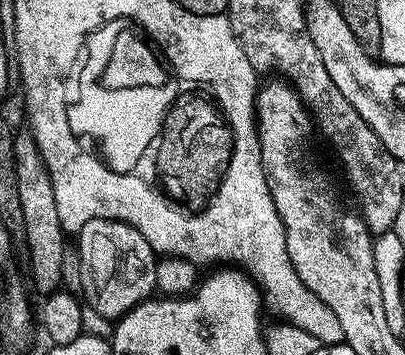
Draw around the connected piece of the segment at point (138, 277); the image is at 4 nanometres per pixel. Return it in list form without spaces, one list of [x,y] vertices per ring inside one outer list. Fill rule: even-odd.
[[[97,218],[93,222],[82,224],[78,232],[80,268],[77,277],[83,287],[82,299],[87,306],[97,310],[105,319],[115,322],[156,291],[157,254],[149,246],[149,242],[145,242],[145,238],[137,234],[135,227],[118,218]]]

